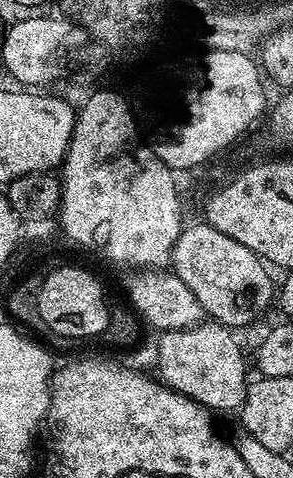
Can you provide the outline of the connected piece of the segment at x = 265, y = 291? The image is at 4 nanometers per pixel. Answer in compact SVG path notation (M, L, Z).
M199 221L192 227L191 224L184 226L182 233L177 237L177 245L173 245L169 267L174 275L181 277L181 281L185 281L185 285L189 285L193 297L201 301L204 312L214 322L230 329L238 329L237 327L243 327L246 323L261 318L266 313L267 306L270 303L272 306L273 296L277 291L276 284L271 284L271 275L267 272L268 264L255 255L253 249L245 249L241 241L233 241L233 237L225 237L221 229L213 229L213 225L205 221Z

